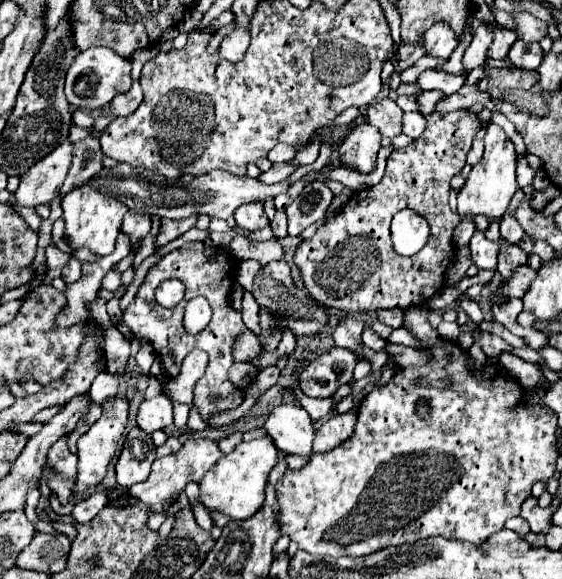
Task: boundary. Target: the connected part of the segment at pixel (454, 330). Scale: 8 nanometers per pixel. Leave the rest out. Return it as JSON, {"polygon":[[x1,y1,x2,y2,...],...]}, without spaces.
{"polygon":[[443,321,437,328,437,331,442,338,452,341,456,341,460,334,460,330,456,322,449,323]]}

